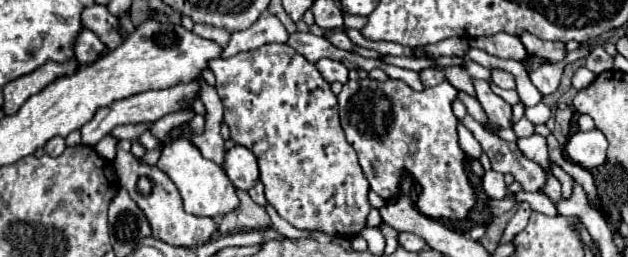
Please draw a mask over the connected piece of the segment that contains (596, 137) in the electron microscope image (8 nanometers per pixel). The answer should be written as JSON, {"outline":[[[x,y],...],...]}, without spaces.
{"outline":[[[597,128],[589,130],[589,132],[577,132],[569,138],[569,142],[565,146],[565,152],[569,154],[569,158],[573,162],[591,170],[591,168],[605,162],[607,138]]]}

